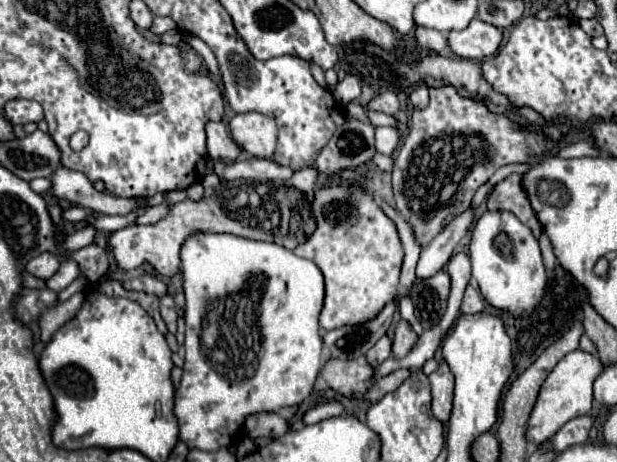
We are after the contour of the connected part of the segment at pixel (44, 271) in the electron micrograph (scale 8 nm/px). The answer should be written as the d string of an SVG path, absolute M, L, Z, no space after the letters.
M42 252L40 256L32 258L28 264L26 264L26 270L30 274L34 274L36 278L42 278L42 280L48 280L56 270L58 270L60 262L56 262L56 256L50 254L50 252Z

